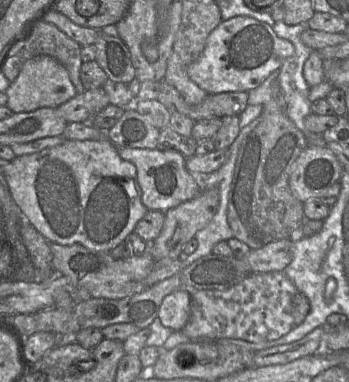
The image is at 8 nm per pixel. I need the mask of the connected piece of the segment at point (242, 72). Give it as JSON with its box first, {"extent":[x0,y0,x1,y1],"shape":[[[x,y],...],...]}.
{"extent":[187,16,294,94],"shape":[[[236,16],[222,21],[210,33],[202,54],[187,68],[189,78],[210,94],[224,92],[248,92],[259,87],[274,72],[278,72],[283,62],[294,54],[294,46],[277,36],[267,23],[247,16]]]}

